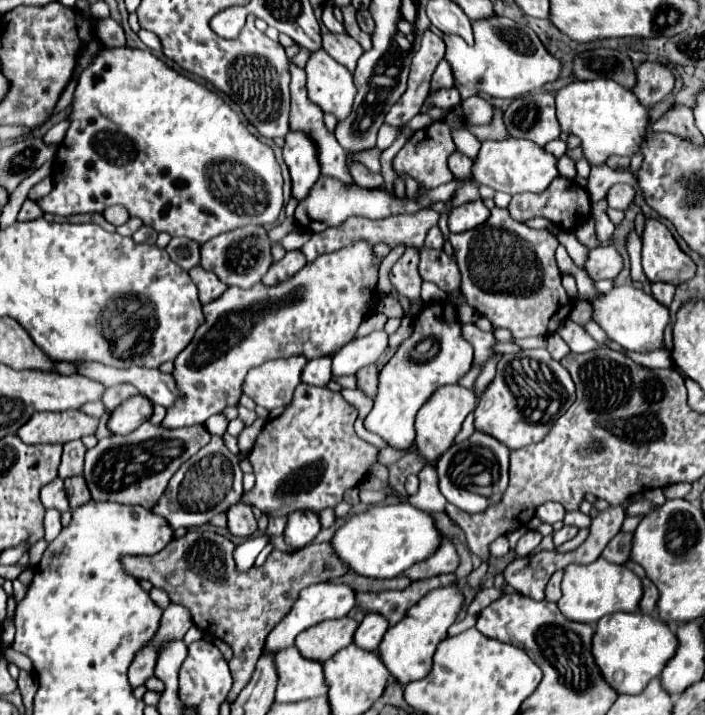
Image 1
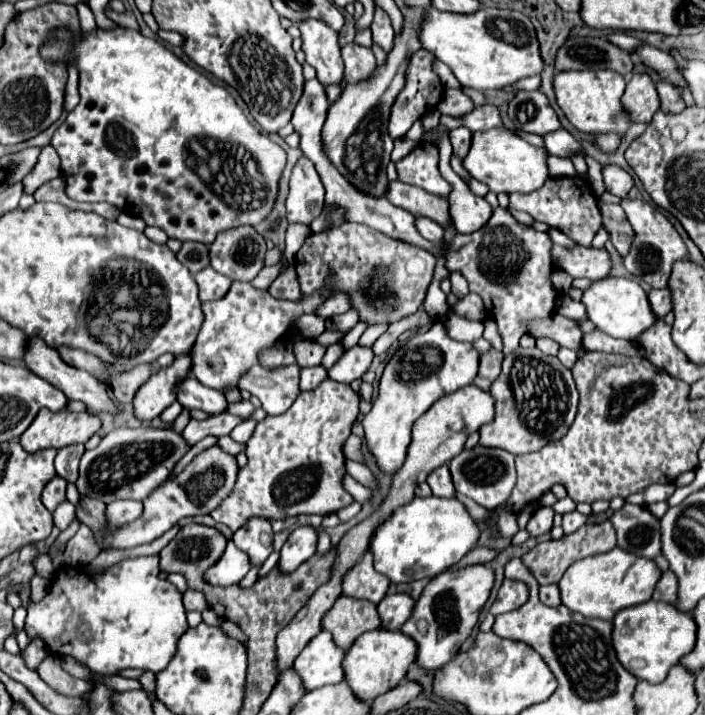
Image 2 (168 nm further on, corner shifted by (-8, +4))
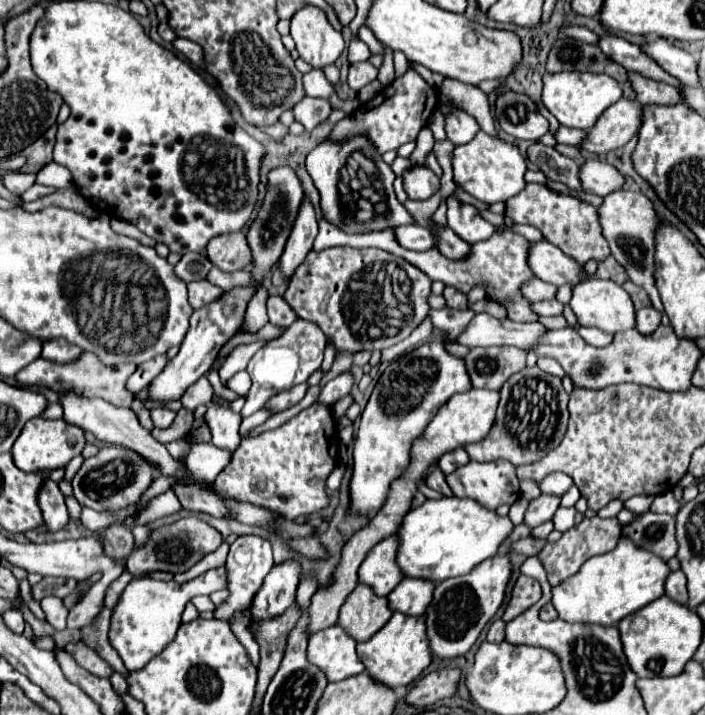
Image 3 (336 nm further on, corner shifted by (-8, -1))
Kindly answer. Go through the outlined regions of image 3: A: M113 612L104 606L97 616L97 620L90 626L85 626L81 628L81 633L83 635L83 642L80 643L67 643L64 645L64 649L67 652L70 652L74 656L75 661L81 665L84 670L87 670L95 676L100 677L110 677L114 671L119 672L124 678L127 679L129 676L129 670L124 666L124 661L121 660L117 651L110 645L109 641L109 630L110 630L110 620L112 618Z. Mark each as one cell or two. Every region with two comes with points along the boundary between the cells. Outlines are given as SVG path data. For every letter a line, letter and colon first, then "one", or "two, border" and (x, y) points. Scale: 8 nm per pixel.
A: two, border (82, 642), (91, 647), (114, 670)

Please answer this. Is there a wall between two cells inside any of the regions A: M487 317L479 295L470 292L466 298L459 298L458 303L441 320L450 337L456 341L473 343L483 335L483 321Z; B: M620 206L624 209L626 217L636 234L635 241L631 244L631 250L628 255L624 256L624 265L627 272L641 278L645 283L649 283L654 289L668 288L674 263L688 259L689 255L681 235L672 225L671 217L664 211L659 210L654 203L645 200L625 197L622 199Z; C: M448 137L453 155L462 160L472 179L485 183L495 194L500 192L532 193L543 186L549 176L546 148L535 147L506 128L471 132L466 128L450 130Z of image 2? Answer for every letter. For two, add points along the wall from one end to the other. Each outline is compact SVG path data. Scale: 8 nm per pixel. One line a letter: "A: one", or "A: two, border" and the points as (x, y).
A: two, border (452, 310), (468, 319), (482, 321)
B: one
C: two, border (472, 132), (470, 147), (462, 160)

